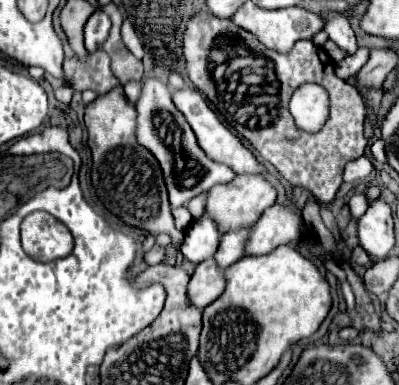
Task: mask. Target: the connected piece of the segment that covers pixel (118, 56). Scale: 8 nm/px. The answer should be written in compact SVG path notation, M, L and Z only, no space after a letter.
M118 36L118 40L106 40L104 50L108 52L108 56L112 60L112 72L120 80L122 86L132 80L142 80L142 62L128 52L128 48L120 40L120 36Z

